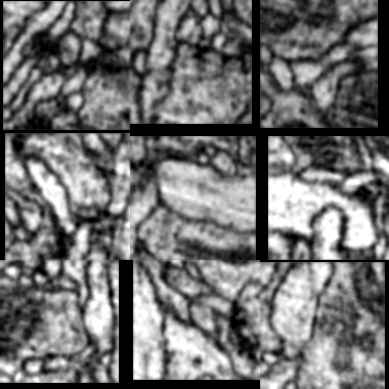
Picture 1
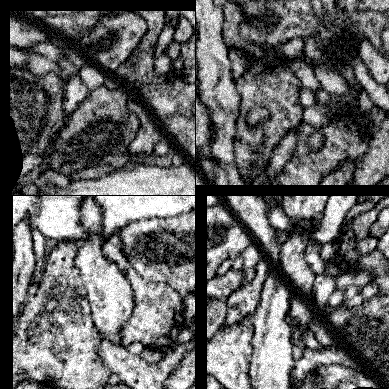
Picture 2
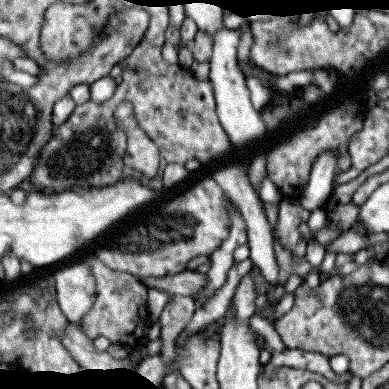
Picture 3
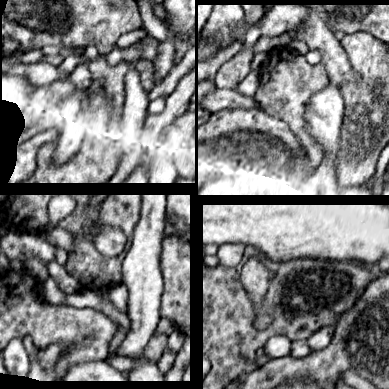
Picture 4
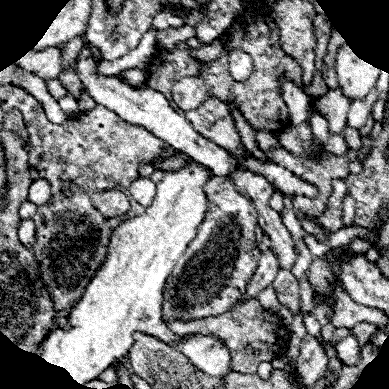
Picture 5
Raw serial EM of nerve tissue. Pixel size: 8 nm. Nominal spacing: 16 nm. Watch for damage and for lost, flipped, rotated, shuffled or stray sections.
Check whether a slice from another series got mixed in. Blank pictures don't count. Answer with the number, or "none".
none

